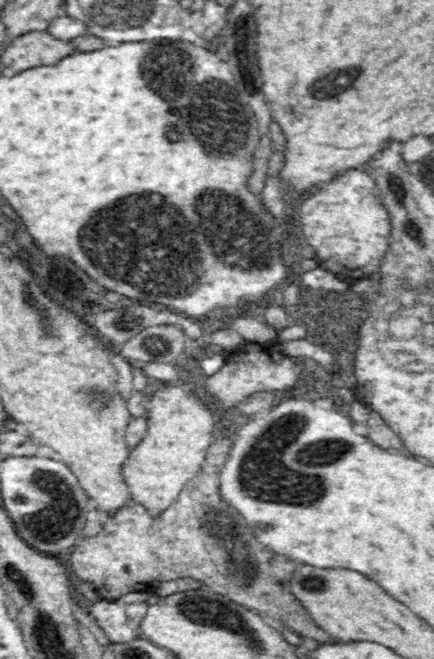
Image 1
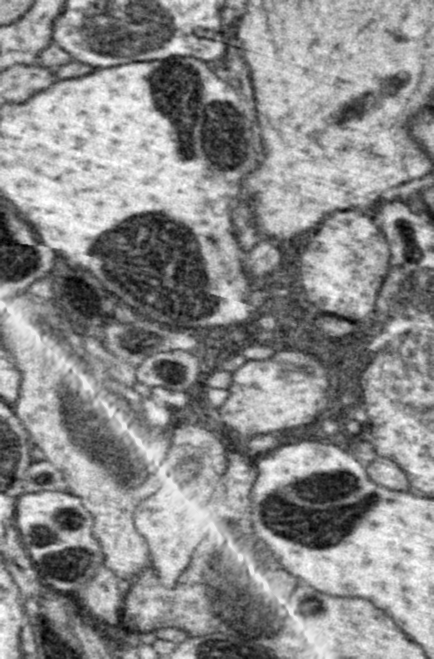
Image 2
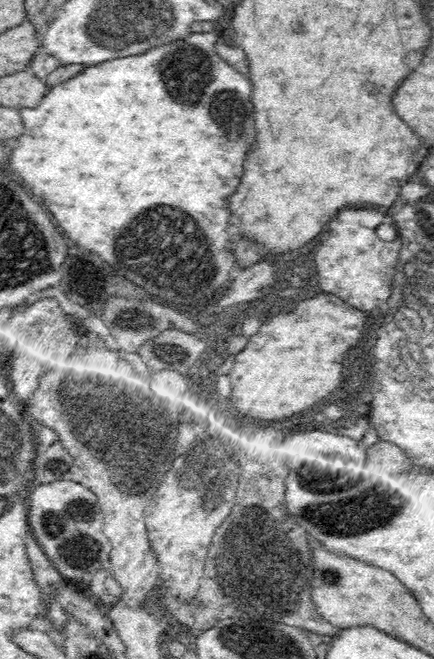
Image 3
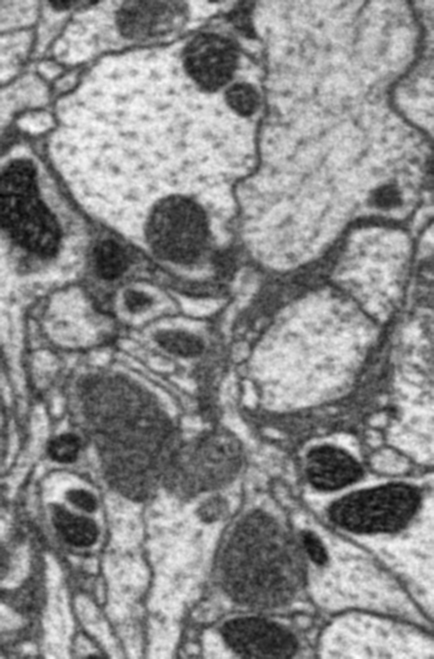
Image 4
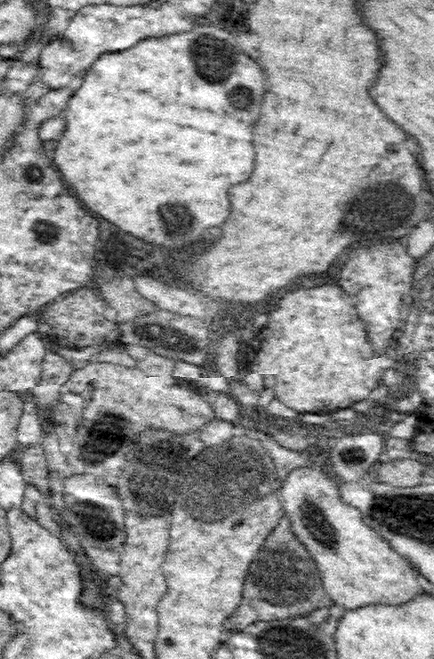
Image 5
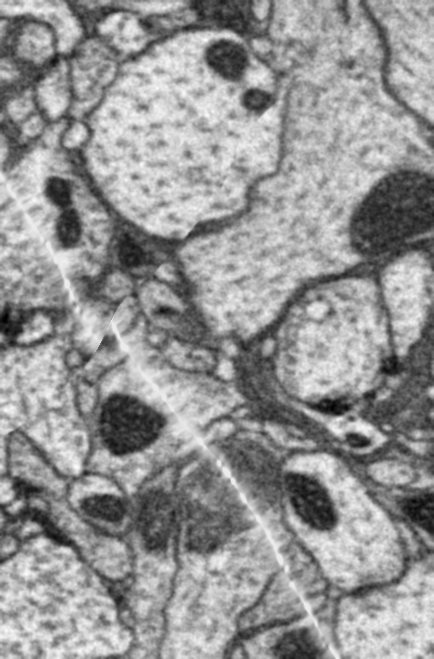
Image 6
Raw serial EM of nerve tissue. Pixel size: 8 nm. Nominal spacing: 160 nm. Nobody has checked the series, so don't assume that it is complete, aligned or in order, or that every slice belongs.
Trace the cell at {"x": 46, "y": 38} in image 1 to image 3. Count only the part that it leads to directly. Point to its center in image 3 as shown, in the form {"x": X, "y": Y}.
{"x": 21, "y": 90}

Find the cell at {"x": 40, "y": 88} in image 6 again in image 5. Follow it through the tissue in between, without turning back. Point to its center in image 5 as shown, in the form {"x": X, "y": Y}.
{"x": 96, "y": 29}

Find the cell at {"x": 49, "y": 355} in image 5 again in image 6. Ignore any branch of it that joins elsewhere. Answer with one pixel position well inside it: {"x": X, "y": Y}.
{"x": 98, "y": 361}

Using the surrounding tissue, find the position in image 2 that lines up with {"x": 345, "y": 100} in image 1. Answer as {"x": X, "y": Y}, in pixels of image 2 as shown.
{"x": 339, "y": 125}

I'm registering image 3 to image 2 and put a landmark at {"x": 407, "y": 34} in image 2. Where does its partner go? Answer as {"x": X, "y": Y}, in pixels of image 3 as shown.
{"x": 399, "y": 10}

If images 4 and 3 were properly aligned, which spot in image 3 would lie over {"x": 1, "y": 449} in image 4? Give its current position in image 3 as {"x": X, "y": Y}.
{"x": 11, "y": 467}

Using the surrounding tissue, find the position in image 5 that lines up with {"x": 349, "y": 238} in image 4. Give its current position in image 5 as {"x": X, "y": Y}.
{"x": 337, "y": 238}

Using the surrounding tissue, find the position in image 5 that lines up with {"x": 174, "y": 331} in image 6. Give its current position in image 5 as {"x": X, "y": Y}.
{"x": 157, "y": 344}

